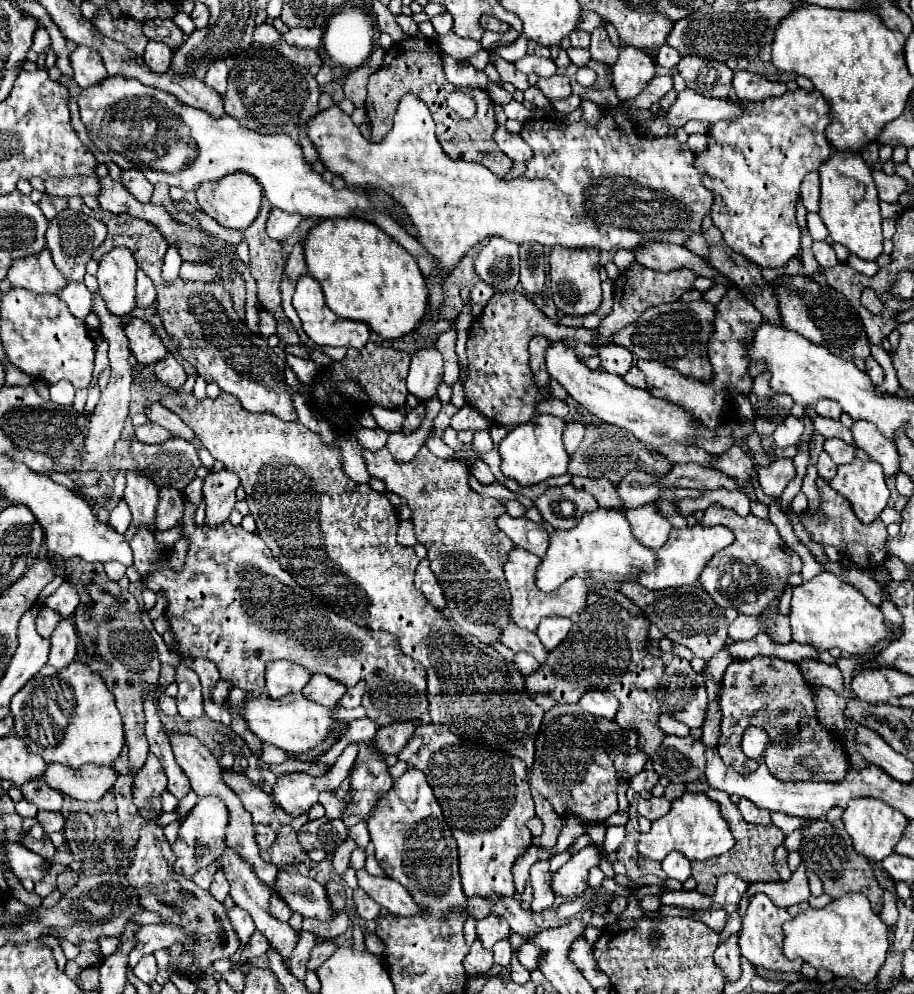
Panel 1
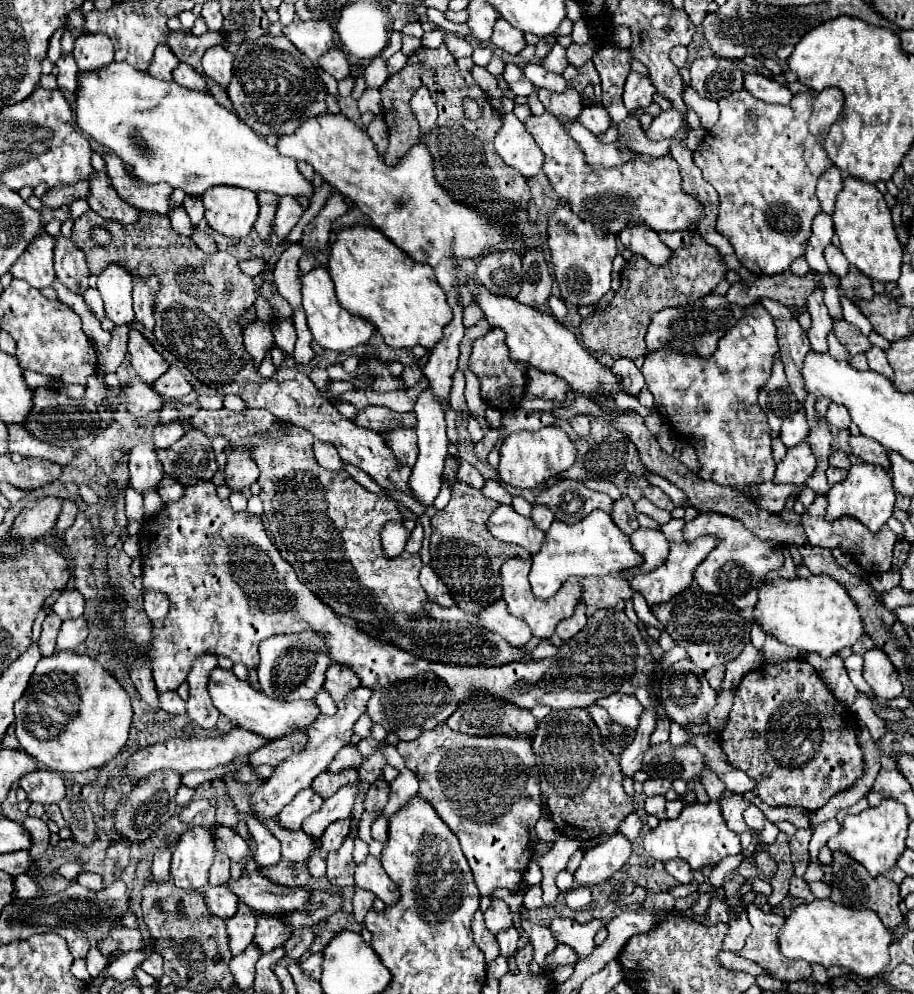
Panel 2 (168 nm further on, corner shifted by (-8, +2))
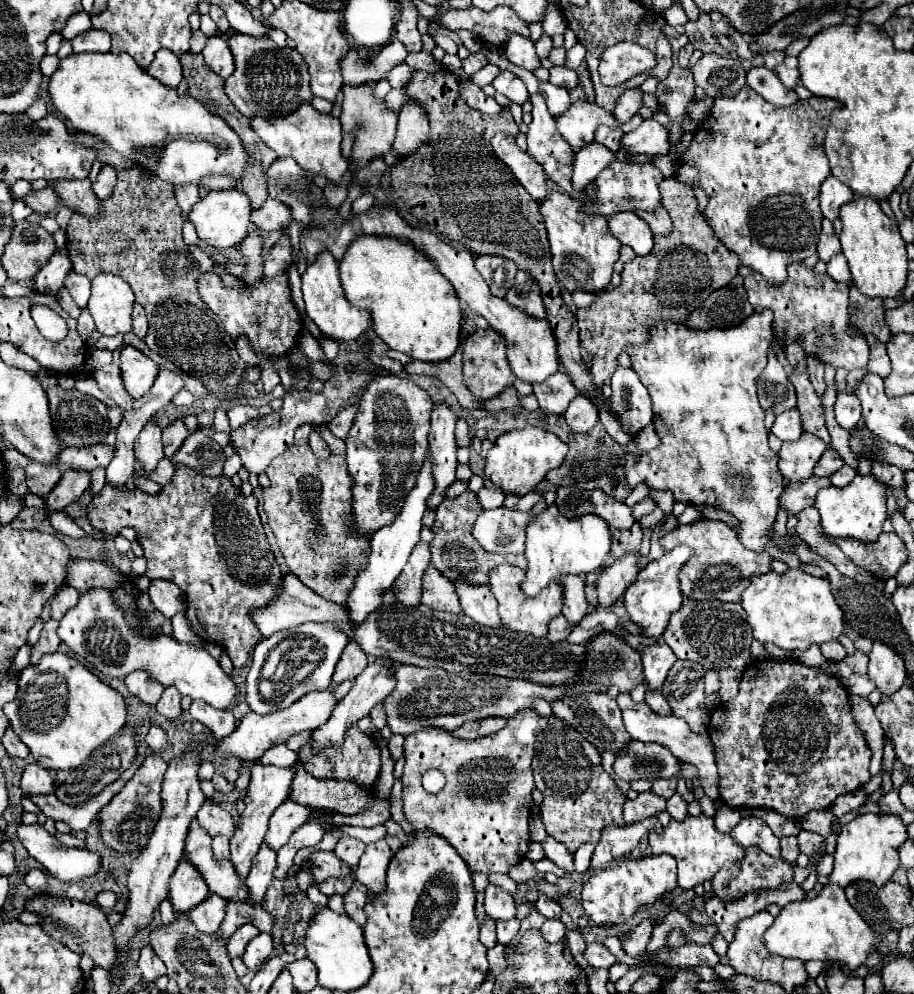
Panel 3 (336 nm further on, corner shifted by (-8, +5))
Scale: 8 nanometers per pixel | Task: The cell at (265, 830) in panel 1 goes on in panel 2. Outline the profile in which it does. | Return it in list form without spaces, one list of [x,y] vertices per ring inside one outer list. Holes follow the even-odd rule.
[[[245,815],[245,821],[249,825],[249,831],[253,835],[253,839],[257,841],[257,851],[255,851],[255,863],[257,869],[265,869],[265,867],[273,867],[281,861],[281,845],[277,843],[277,839],[271,835],[271,831],[257,819]]]

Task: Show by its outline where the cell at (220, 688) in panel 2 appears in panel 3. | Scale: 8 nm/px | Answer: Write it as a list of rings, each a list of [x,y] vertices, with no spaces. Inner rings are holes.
[[[89,590],[79,598],[79,604],[71,608],[59,622],[57,630],[61,642],[65,642],[75,654],[83,656],[97,670],[107,676],[121,678],[133,670],[145,668],[155,680],[169,686],[173,684],[183,696],[205,700],[209,706],[219,710],[229,710],[235,704],[237,684],[223,672],[219,662],[209,656],[203,648],[189,644],[179,644],[173,636],[149,636],[145,634],[145,624],[141,622],[141,632],[133,634],[129,624],[123,620],[123,612],[115,608],[111,594],[107,590]]]

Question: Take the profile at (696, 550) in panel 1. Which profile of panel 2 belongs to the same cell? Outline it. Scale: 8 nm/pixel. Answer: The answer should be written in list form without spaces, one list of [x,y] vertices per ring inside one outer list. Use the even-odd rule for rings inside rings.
[[[711,535],[701,537],[701,539],[693,541],[691,545],[689,545],[689,543],[671,543],[669,555],[667,555],[665,563],[663,563],[661,567],[657,567],[655,571],[651,571],[651,573],[635,575],[635,577],[629,581],[629,585],[631,585],[631,589],[633,589],[635,593],[641,593],[641,595],[645,597],[645,601],[649,603],[649,607],[655,607],[655,605],[659,605],[659,603],[667,603],[667,601],[671,601],[677,593],[685,591],[685,589],[691,585],[695,567],[707,557],[707,553],[709,553],[715,545],[717,545],[717,541],[715,541]]]

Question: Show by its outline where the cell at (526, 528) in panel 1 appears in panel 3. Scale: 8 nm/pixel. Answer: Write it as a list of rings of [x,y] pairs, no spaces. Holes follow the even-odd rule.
[[[511,508],[483,510],[473,526],[473,536],[477,542],[495,554],[519,554],[525,552],[525,528],[529,524],[529,514]]]

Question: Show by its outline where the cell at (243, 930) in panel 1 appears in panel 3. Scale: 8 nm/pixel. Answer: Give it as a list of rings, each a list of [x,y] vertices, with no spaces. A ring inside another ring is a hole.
[[[243,924],[241,928],[237,928],[229,940],[227,940],[227,952],[229,952],[229,958],[237,958],[237,956],[243,956],[245,952],[245,946],[247,942],[257,936],[259,930],[253,926],[253,924]]]

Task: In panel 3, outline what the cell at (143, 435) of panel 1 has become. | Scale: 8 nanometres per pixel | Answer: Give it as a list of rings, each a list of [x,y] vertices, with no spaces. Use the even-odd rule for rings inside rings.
[[[175,420],[173,424],[165,426],[163,428],[163,434],[161,434],[161,440],[163,440],[163,450],[165,450],[165,456],[173,456],[173,452],[181,446],[181,442],[185,440],[185,436],[189,434],[187,426],[183,424],[183,420]]]

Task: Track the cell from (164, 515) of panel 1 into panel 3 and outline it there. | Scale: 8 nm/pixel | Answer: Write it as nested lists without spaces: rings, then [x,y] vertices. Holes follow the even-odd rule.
[[[163,458],[161,464],[157,464],[155,472],[147,474],[147,478],[153,480],[153,482],[157,482],[159,486],[167,486],[167,484],[171,484],[173,476],[175,476],[175,466],[169,462],[169,458]]]

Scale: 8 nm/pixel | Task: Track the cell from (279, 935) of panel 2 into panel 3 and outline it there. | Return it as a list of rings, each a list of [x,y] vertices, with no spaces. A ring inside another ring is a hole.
[[[261,932],[257,934],[249,944],[247,944],[247,950],[245,950],[245,956],[243,956],[243,962],[249,970],[257,970],[273,952],[273,940],[267,932]]]

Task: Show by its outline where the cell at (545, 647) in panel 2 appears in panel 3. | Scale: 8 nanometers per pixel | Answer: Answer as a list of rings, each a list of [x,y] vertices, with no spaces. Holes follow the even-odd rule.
[[[557,616],[557,618],[551,620],[551,624],[549,624],[547,640],[549,640],[549,642],[561,642],[561,640],[567,638],[569,632],[571,632],[571,626],[567,624],[565,616]]]

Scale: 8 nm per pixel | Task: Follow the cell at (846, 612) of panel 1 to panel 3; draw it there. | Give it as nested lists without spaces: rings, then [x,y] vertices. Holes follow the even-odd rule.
[[[789,568],[785,574],[767,572],[753,576],[749,588],[743,592],[741,606],[747,612],[753,636],[783,650],[805,650],[807,644],[823,644],[839,640],[845,628],[845,616],[831,594],[827,578],[811,576],[799,568]]]

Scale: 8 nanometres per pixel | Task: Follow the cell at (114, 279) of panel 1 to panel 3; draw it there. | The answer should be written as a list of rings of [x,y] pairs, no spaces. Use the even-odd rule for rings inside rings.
[[[101,274],[93,280],[89,312],[101,334],[127,334],[131,330],[133,302],[133,290],[119,276]]]

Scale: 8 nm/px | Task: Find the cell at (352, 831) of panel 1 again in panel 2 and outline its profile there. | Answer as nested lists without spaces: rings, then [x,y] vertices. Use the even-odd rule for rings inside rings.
[[[379,815],[379,819],[371,827],[371,833],[373,833],[373,839],[385,843],[387,835],[389,835],[389,819],[385,815]]]

